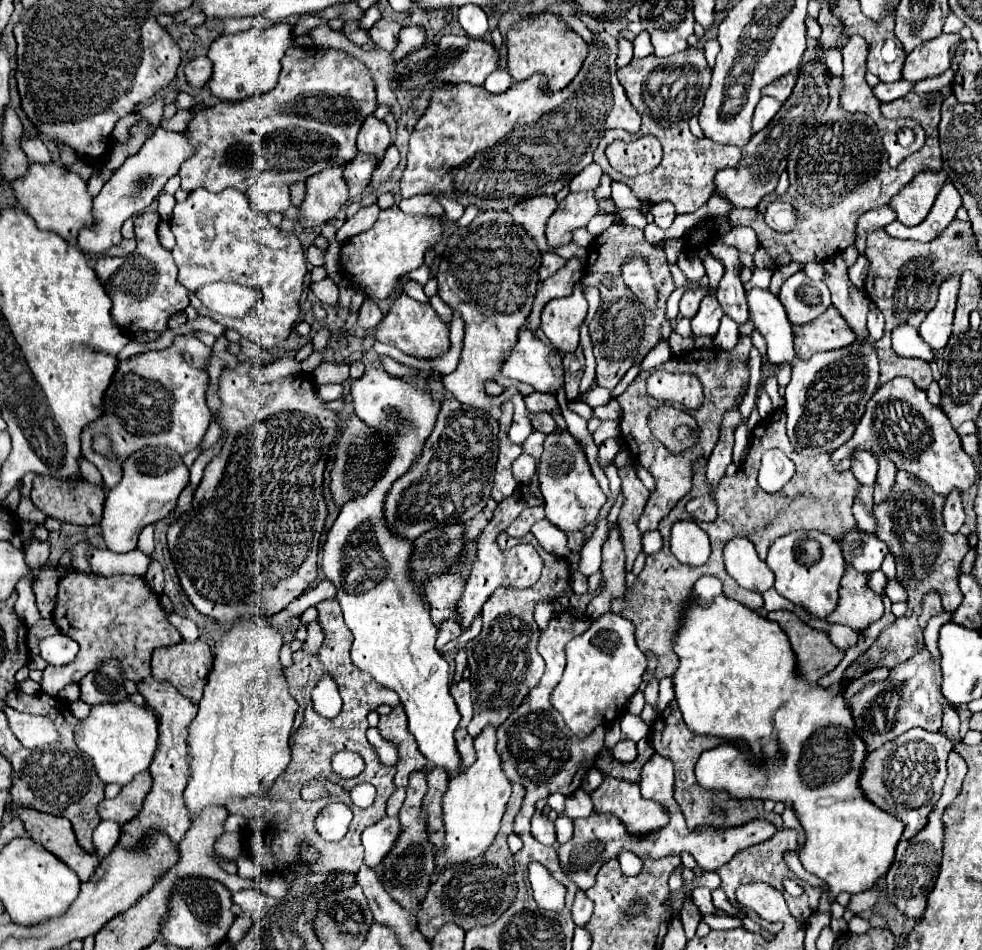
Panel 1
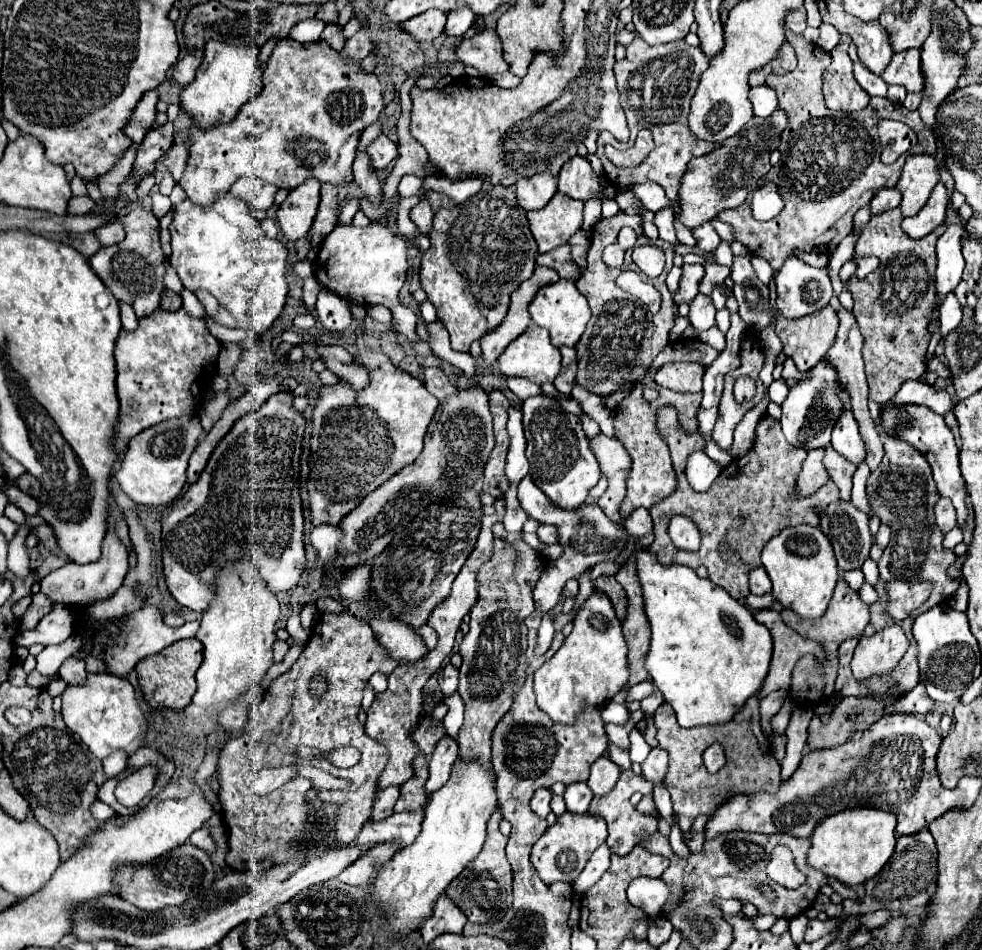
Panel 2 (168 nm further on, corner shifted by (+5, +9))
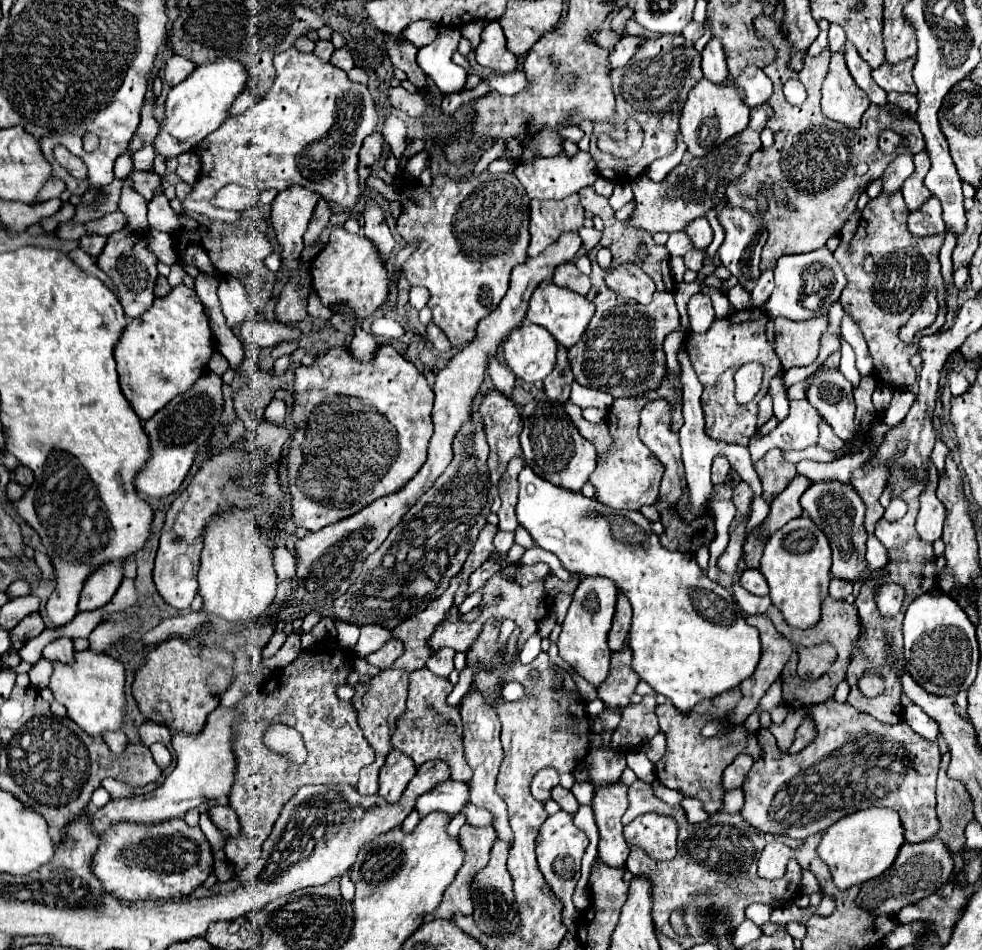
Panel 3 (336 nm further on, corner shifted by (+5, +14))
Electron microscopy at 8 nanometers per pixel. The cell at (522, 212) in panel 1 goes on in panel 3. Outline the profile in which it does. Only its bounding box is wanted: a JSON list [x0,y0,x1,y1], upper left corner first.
[514,152,598,200]

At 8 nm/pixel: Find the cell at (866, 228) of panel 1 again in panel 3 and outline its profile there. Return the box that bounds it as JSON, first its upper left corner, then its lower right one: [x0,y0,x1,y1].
[882,154,914,194]

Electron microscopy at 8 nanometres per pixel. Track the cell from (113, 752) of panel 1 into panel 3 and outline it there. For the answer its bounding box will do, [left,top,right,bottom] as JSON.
[50,650,126,738]

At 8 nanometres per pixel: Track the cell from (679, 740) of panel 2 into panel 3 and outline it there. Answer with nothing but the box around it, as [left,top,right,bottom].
[656,688,762,814]

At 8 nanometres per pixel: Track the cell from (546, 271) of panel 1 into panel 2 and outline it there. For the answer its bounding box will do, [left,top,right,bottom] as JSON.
[538,245,580,281]

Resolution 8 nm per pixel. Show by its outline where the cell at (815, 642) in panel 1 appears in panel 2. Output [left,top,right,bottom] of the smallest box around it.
[754,609,826,699]

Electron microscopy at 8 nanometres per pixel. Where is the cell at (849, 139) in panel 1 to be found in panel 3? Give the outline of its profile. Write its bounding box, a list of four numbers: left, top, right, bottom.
[726,2,924,270]

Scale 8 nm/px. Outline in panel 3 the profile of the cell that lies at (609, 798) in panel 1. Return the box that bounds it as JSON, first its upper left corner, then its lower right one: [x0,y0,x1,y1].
[592,782,630,866]

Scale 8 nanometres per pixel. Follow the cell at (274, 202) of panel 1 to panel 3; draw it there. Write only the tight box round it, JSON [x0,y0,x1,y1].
[214,184,260,212]

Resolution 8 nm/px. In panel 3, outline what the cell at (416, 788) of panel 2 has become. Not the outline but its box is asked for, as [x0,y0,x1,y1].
[380,750,416,802]

